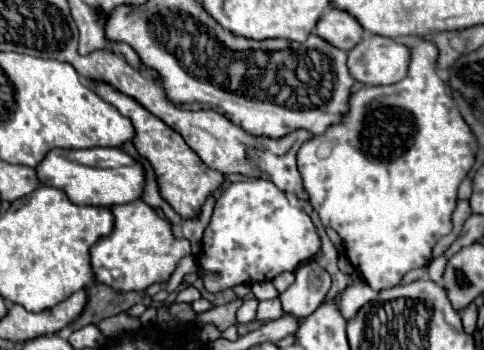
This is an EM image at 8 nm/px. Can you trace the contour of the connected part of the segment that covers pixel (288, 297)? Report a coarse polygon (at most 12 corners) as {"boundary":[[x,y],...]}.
{"boundary":[[313,260],[279,296],[285,314],[307,318],[331,278]]}

